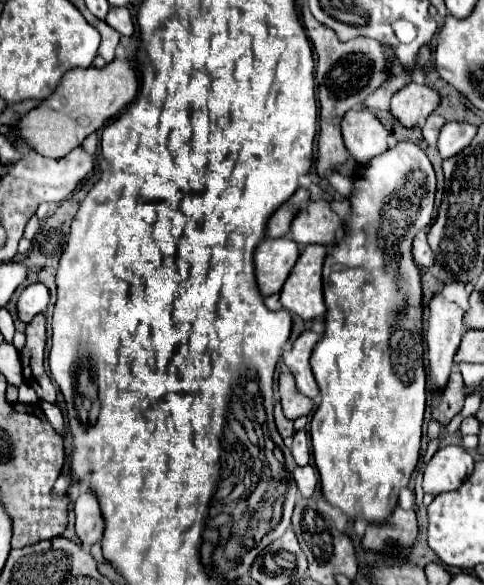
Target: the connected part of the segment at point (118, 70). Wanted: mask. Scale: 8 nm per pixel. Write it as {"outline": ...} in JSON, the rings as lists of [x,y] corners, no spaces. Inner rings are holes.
{"outline":[[[113,59],[105,67],[77,67],[69,69],[57,91],[45,99],[39,107],[29,111],[19,123],[17,129],[21,131],[23,139],[37,149],[45,157],[63,157],[81,141],[93,133],[99,131],[107,119],[115,117],[121,109],[125,109],[135,97],[139,89],[137,69],[131,59]]]}

